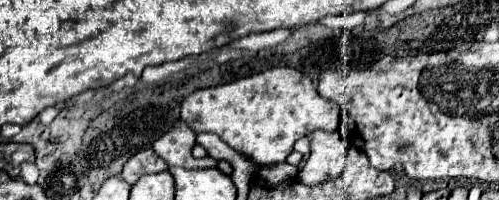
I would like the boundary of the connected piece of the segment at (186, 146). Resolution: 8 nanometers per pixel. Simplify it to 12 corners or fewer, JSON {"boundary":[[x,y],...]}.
{"boundary":[[178,121],[154,143],[168,167],[210,169],[212,157],[194,159],[196,133]]}

